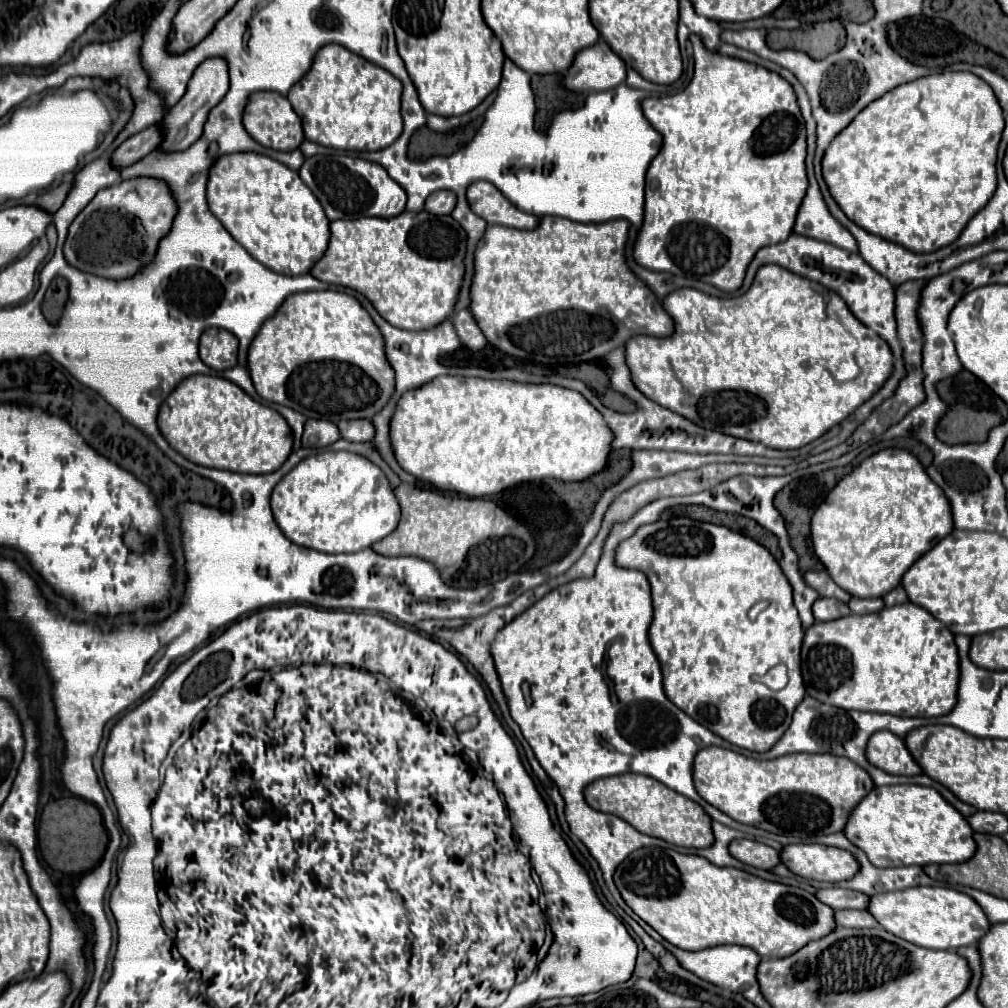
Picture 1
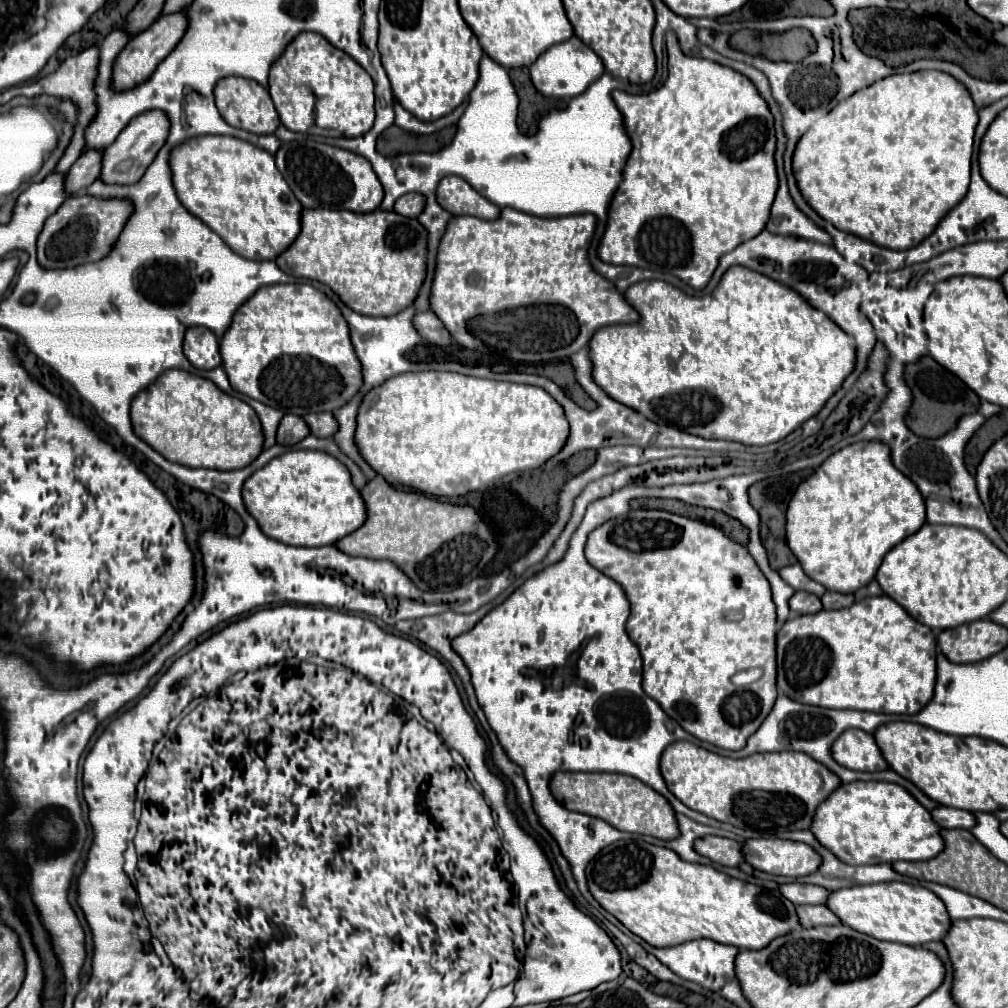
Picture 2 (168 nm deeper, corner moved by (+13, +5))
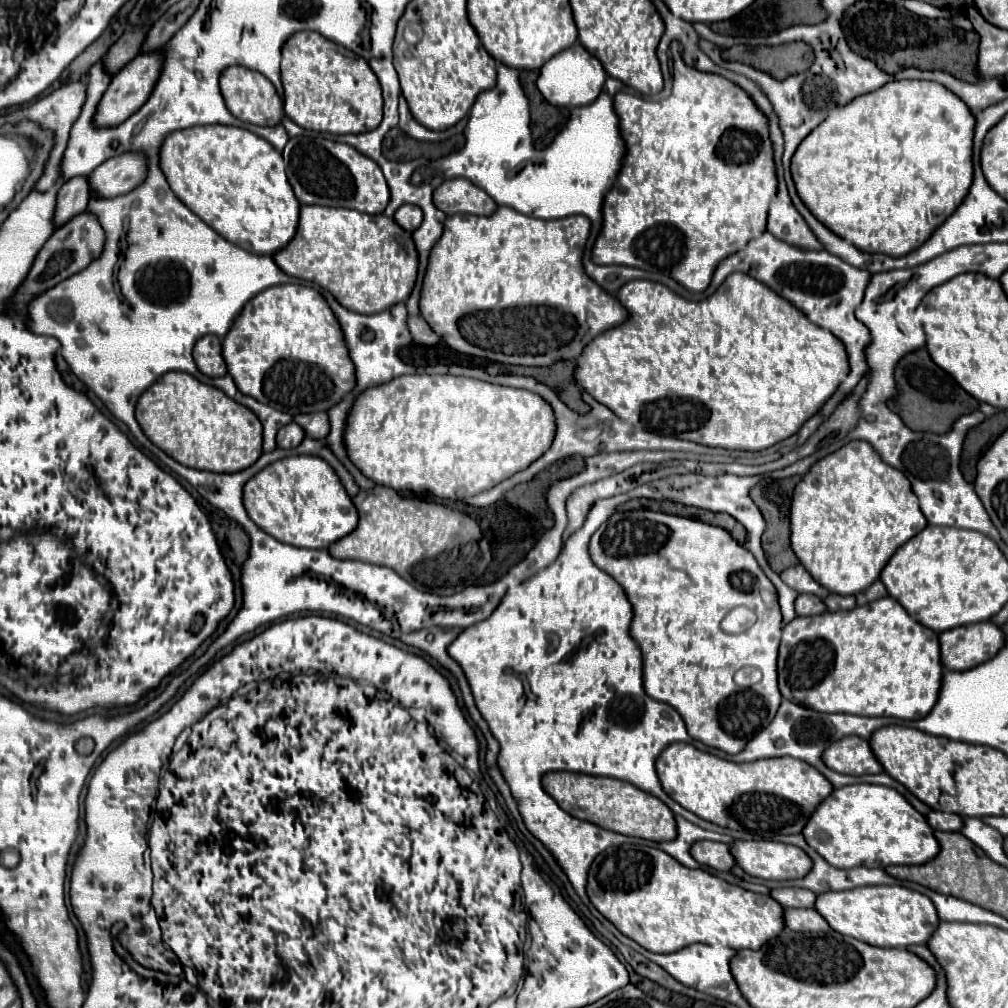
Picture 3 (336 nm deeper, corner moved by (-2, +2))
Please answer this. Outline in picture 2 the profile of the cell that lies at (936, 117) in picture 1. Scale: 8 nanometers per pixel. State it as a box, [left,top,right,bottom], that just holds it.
[792,71,978,249]

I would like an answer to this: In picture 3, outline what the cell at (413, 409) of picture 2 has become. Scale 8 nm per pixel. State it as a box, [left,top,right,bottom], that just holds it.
[345,374,557,500]

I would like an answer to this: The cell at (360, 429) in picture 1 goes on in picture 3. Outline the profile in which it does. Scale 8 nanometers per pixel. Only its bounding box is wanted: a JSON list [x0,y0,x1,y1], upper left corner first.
[293,412,329,440]

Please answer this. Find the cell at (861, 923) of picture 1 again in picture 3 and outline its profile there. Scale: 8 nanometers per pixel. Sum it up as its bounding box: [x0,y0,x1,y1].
[785,908,831,932]

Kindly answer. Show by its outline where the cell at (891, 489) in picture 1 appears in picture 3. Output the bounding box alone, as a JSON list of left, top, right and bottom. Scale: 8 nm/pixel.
[791,440,927,596]

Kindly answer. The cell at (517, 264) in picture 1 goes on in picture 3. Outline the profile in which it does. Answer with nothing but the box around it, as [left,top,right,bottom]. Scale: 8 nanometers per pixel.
[421,206,629,366]

